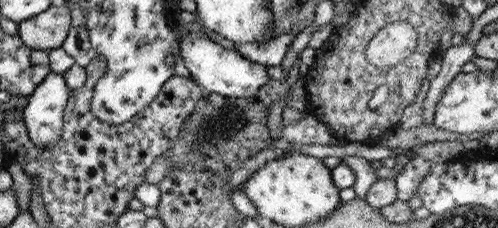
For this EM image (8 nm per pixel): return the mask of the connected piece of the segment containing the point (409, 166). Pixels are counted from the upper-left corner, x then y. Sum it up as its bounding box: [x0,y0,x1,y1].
[393,156,432,201]

